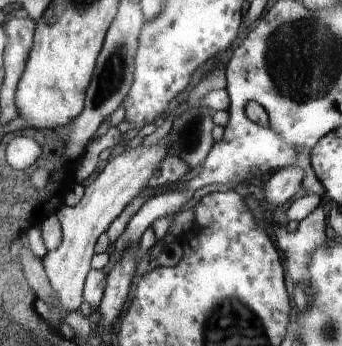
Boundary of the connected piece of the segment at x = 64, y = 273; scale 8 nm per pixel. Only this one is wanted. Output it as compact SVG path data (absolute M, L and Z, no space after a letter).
M166 138L158 145L138 148L114 154L99 169L94 182L85 187L85 195L77 206L58 207L55 216L62 227L62 242L55 251L49 251L42 259L54 300L63 311L79 311L85 300L86 278L89 276L94 248L98 238L108 230L110 224L122 213L125 207L148 185L155 173L157 164L167 156L169 147Z

